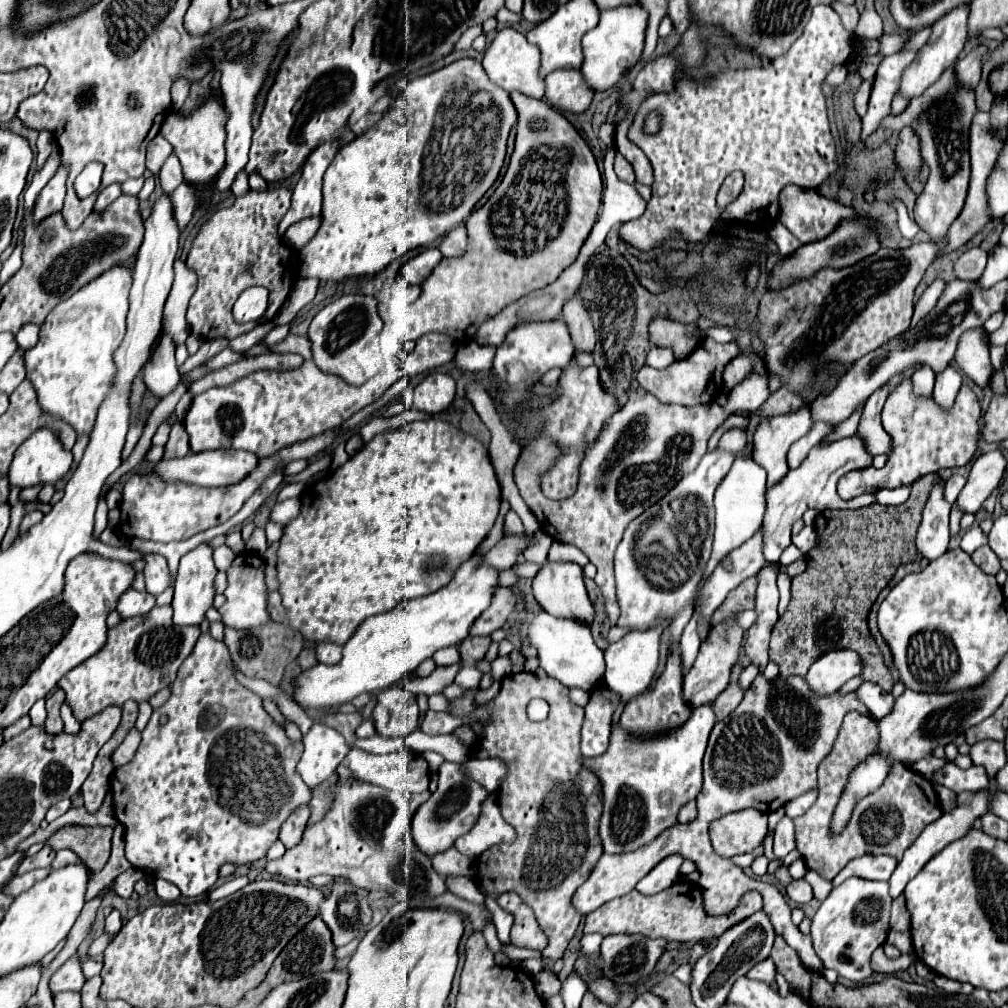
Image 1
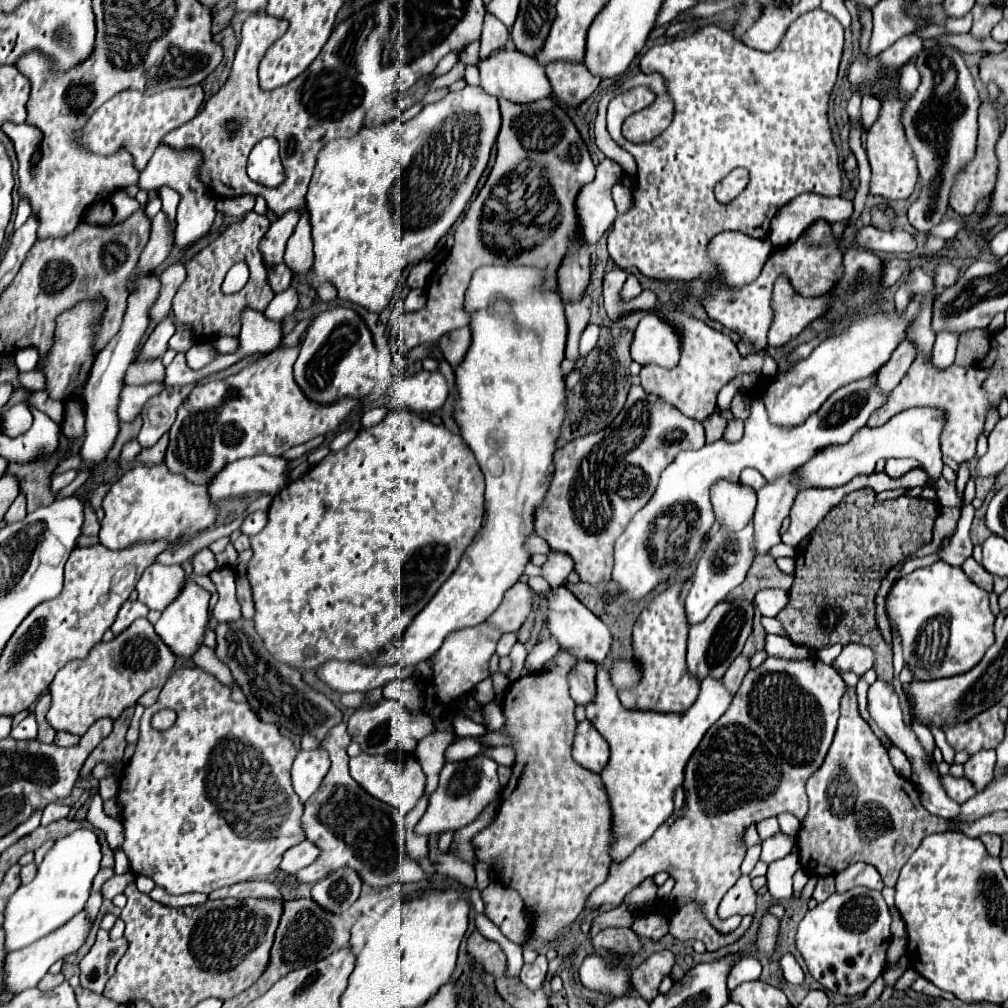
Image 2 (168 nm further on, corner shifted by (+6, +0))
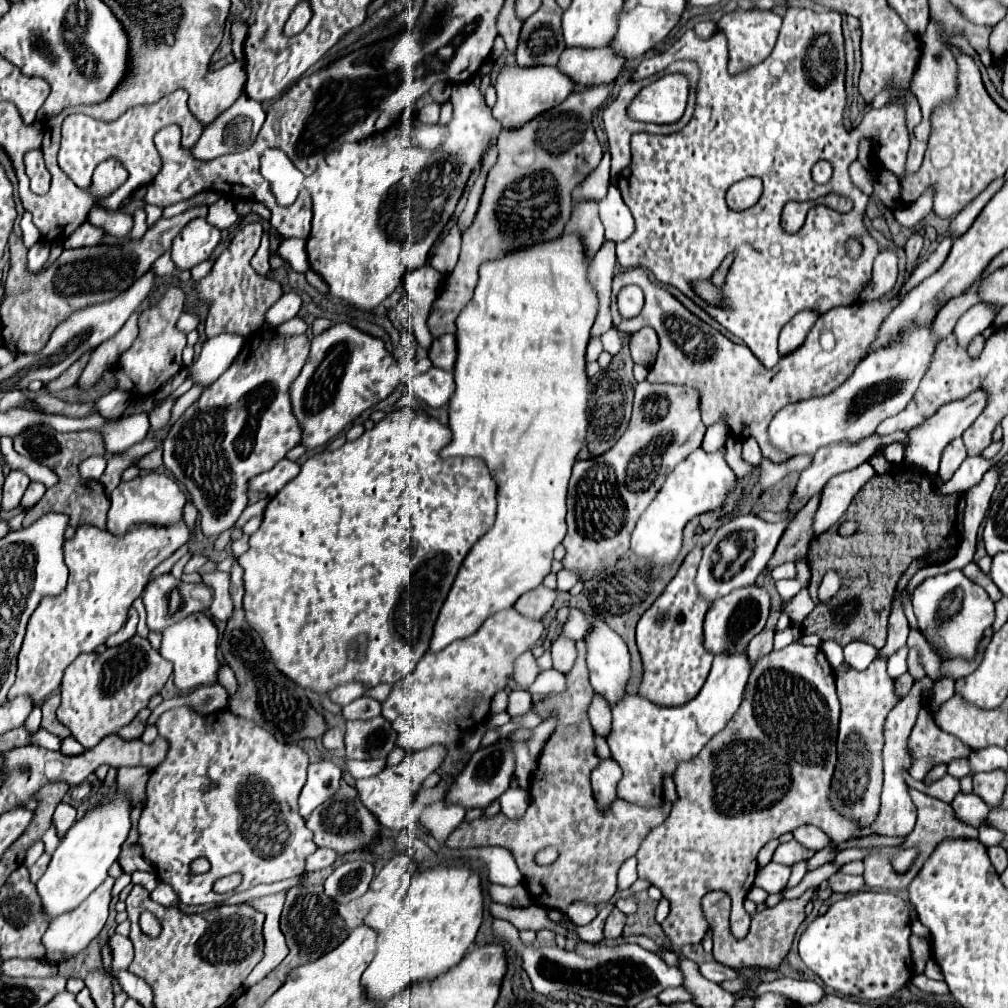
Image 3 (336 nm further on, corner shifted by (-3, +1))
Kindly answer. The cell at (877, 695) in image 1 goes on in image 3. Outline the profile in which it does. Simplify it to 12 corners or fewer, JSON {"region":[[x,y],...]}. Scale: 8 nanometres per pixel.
{"region":[[903,674],[895,680],[895,692],[907,694],[913,686],[911,674]]}

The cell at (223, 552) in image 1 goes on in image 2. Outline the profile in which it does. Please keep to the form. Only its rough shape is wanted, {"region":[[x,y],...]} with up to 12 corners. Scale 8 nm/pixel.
{"region":[[206,547],[194,555],[194,575],[210,575],[216,555]]}

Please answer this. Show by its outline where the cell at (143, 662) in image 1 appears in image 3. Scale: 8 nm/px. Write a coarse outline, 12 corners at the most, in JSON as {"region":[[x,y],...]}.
{"region":[[137,634],[81,654],[57,718],[89,750],[165,686],[171,662]]}

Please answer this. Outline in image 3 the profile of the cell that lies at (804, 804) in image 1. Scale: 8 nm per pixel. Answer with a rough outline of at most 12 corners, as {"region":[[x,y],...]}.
{"region":[[801,826],[795,840],[807,848],[821,850],[829,844],[817,826]]}

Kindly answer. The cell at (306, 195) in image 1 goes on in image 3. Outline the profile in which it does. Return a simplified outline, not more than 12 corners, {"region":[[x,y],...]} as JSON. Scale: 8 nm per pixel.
{"region":[[283,240],[277,254],[295,272],[307,272],[305,240]]}

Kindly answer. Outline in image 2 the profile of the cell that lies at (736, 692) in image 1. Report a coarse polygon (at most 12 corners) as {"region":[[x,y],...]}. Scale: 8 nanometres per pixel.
{"region":[[740,657],[728,667],[722,683],[734,695],[748,673],[748,659]]}

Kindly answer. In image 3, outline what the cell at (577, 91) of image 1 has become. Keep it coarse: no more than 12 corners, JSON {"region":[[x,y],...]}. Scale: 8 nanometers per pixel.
{"region":[[607,44],[565,48],[557,68],[577,84],[615,82],[625,60]]}

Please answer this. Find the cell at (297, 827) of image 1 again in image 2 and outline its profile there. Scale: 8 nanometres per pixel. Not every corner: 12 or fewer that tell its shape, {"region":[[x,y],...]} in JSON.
{"region":[[308,839],[286,851],[280,867],[294,875],[318,857]]}

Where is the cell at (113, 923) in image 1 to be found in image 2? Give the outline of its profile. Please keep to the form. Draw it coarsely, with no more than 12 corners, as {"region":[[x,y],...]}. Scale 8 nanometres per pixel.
{"region":[[100,929],[80,961],[80,983],[102,993],[128,943]]}

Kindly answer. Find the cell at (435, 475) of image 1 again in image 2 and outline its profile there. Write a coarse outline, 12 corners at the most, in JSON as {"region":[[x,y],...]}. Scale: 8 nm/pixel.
{"region":[[390,411],[250,537],[274,659],[372,659],[482,527],[460,435]]}

